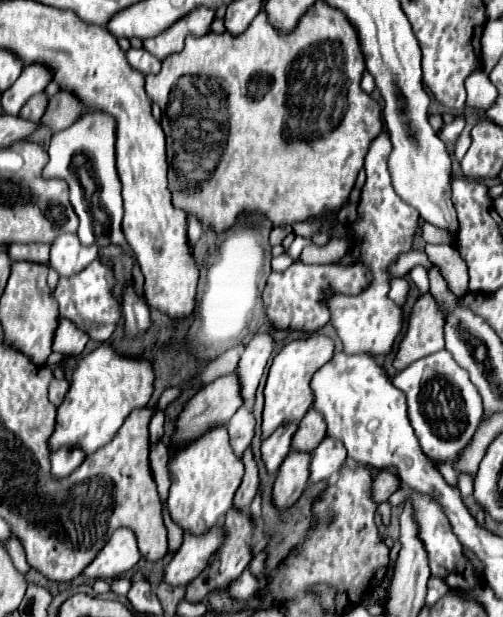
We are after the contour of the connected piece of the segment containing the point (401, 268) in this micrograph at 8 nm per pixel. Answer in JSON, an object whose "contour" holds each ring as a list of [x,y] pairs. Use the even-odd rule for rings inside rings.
{"contour":[[[410,249],[406,253],[402,253],[394,263],[390,263],[390,277],[406,277],[416,265],[422,265],[424,269],[430,269],[430,267],[436,267],[424,251],[418,251],[418,249]]]}

